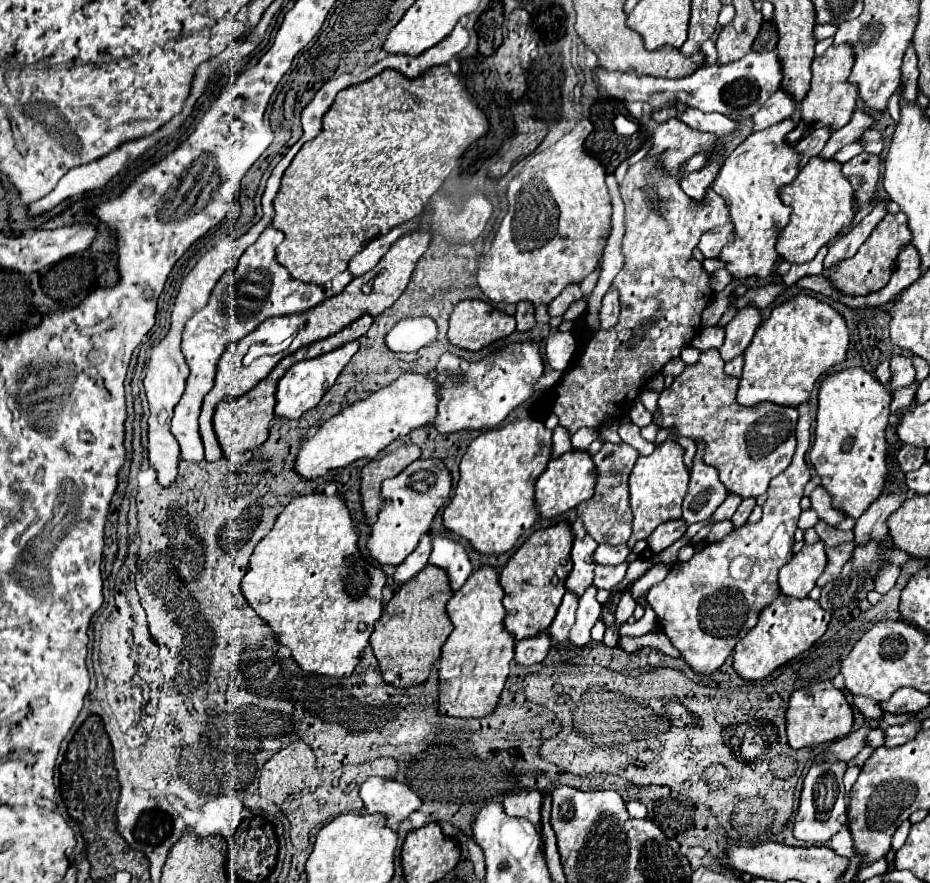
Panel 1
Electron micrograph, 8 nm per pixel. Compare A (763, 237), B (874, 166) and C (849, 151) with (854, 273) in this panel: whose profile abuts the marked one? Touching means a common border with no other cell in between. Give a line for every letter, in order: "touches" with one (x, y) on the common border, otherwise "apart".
A: apart
B: apart
C: apart

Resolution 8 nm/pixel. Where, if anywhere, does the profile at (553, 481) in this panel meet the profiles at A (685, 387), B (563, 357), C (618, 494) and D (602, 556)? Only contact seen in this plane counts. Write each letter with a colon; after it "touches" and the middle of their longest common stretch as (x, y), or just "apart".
A: apart
B: apart
C: touches (594, 485)
D: apart

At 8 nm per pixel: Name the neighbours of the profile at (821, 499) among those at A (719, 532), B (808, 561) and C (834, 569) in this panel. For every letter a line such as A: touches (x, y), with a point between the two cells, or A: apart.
A: apart
B: apart
C: apart

